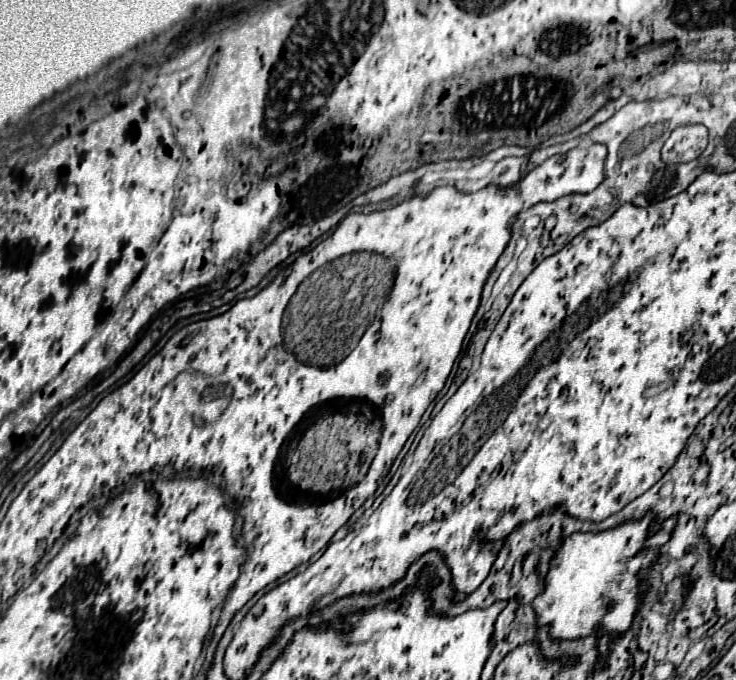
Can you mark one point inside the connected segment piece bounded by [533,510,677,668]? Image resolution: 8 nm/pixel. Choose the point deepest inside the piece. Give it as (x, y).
(578, 592)

